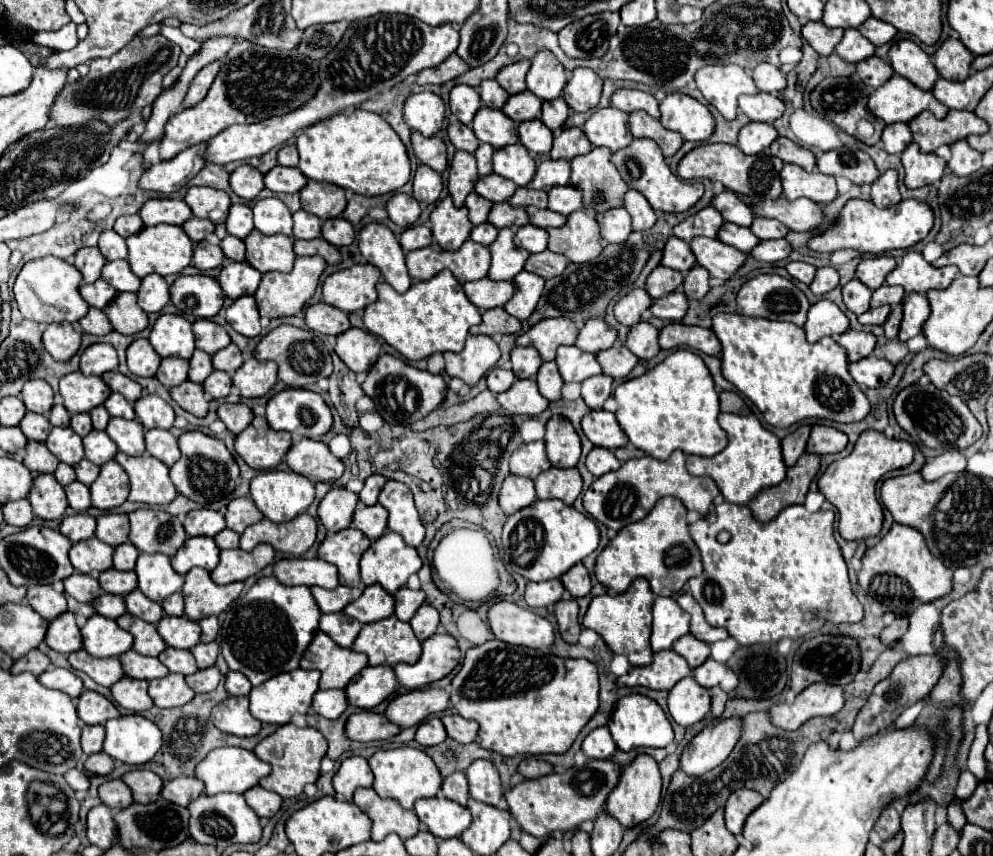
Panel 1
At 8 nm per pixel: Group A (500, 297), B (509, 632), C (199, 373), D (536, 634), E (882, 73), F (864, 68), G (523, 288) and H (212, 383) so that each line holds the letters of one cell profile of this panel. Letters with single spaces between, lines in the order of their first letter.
A
B D
C
E F
G
H

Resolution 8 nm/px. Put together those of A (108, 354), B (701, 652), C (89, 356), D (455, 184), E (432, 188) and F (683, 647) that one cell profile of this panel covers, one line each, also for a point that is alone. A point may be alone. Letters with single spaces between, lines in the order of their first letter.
A C
B F
D
E

